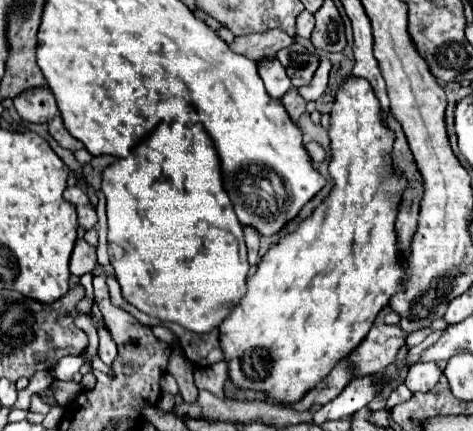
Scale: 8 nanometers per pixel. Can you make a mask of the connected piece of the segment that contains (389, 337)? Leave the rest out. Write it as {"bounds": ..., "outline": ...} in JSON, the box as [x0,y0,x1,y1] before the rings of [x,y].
{"bounds":[348,326,406,374],"outline":[[[372,326],[362,344],[348,356],[356,374],[378,374],[384,372],[388,364],[394,362],[400,348],[406,344],[406,334],[398,326]]]}

